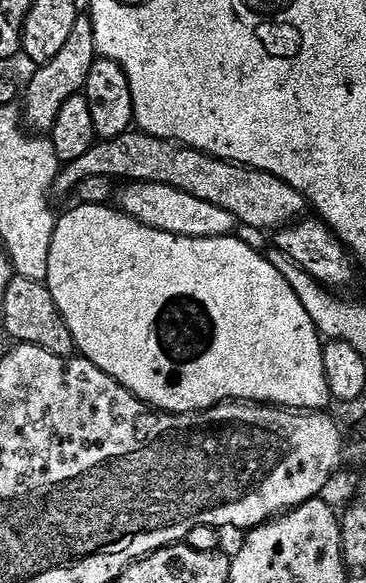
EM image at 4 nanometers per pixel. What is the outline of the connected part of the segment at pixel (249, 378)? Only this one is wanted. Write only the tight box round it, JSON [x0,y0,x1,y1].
[45,204,333,413]

